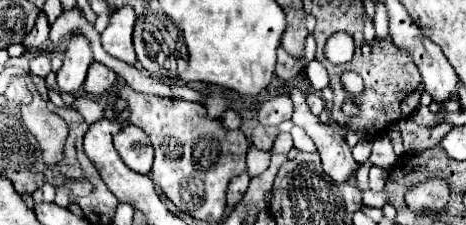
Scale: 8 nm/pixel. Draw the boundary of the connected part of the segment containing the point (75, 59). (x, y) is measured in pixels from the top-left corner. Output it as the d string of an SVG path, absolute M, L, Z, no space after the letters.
M69 36L63 66L57 72L57 84L61 86L61 90L69 94L77 92L85 80L91 62L93 62L93 52L89 40L85 36Z

